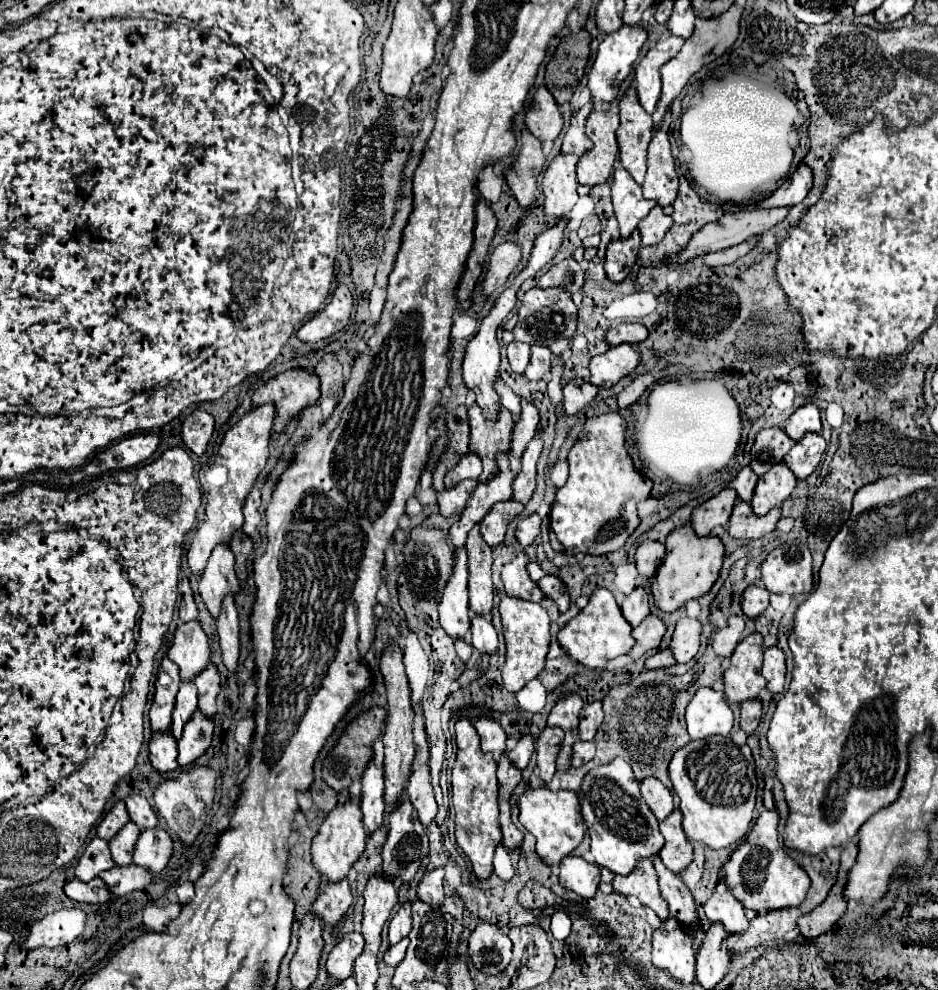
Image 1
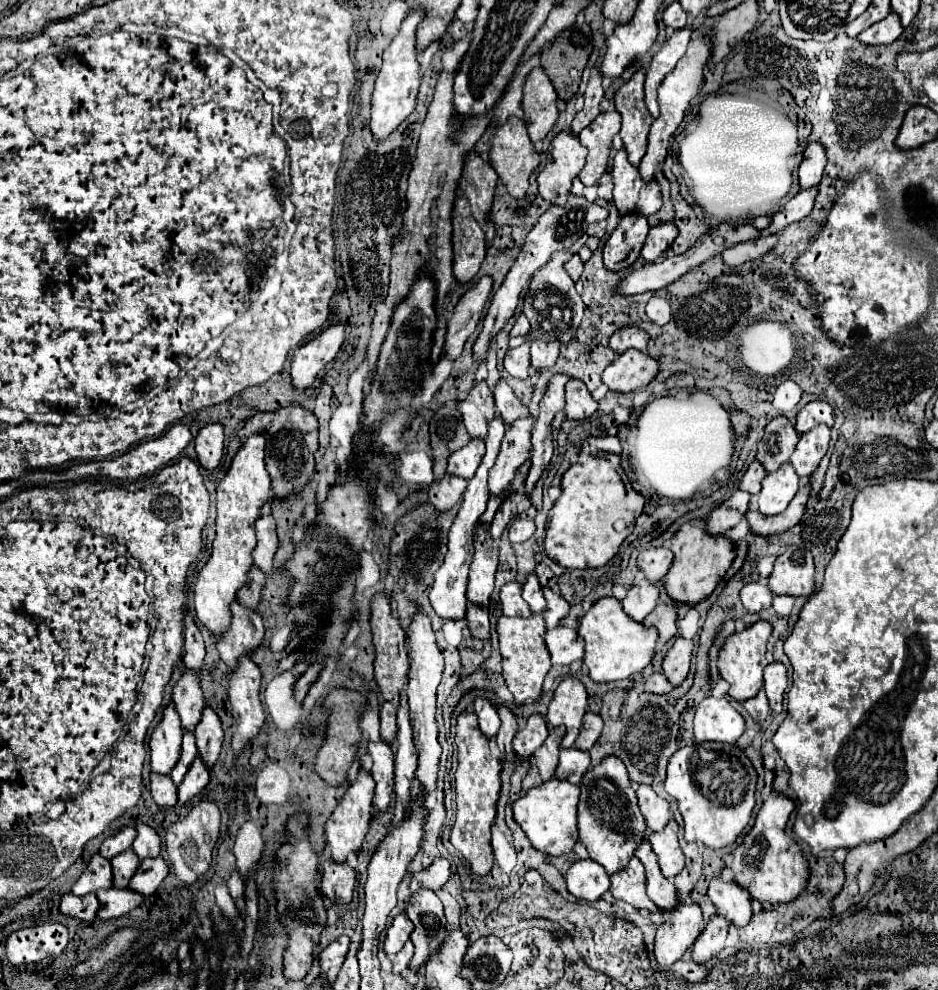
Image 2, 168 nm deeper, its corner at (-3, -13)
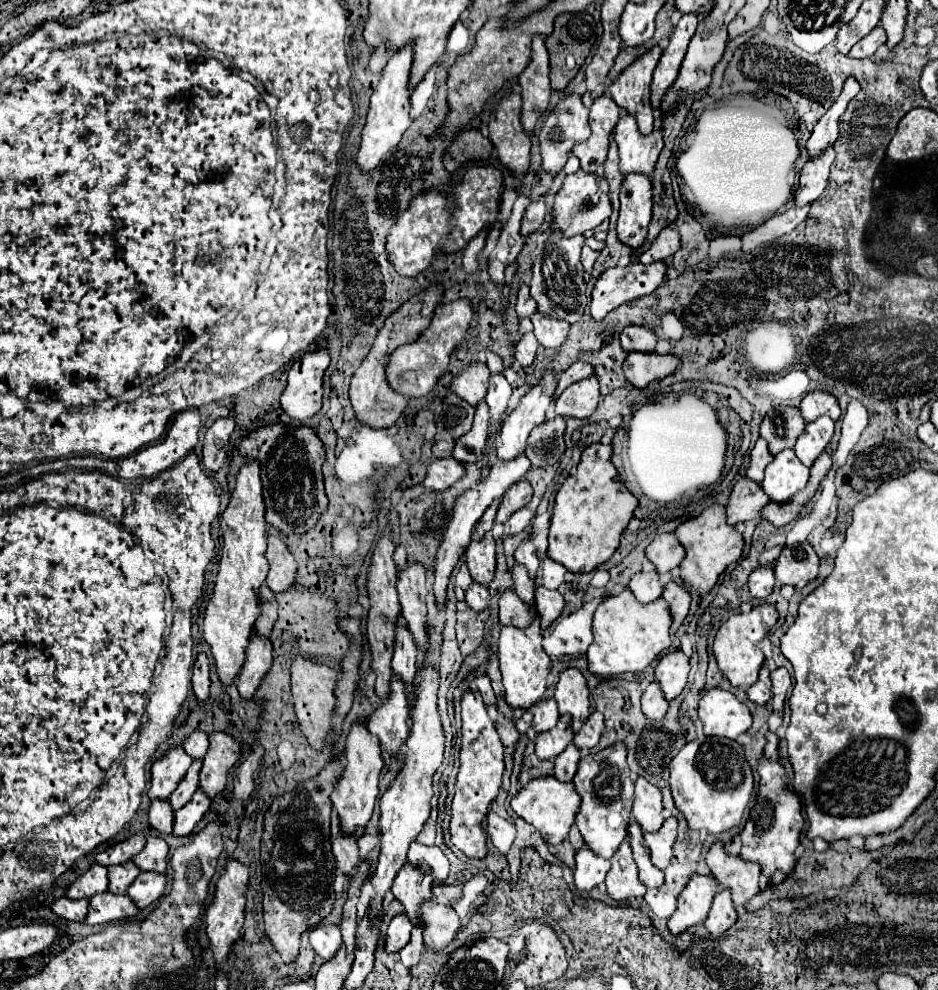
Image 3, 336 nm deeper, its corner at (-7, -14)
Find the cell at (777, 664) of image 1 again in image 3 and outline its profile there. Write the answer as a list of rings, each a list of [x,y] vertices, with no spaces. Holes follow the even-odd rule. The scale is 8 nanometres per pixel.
[[[777,668],[771,672],[771,682],[773,682],[773,712],[775,714],[783,714],[783,704],[785,704],[785,696],[787,696],[787,690],[791,686],[791,676],[785,668]]]

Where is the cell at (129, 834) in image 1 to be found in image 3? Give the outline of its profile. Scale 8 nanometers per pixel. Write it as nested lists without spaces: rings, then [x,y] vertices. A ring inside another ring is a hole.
[[[125,862],[119,866],[111,866],[109,870],[109,892],[111,894],[125,894],[131,882],[141,874],[141,870],[133,862]]]

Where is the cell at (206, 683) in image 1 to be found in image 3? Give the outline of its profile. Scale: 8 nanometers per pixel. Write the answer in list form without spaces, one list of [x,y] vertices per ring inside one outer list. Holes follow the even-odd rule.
[[[225,732],[209,734],[209,742],[211,742],[211,746],[203,760],[199,788],[209,798],[213,798],[225,790],[227,772],[241,760],[243,746],[239,746],[239,742]]]

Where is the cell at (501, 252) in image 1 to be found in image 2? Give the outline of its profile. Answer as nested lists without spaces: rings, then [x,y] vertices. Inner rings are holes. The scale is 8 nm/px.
[[[481,277],[479,283],[469,289],[459,303],[455,305],[455,315],[449,321],[445,335],[445,349],[451,359],[457,359],[463,351],[463,345],[471,333],[475,333],[479,319],[483,317],[483,307],[491,295],[493,277]]]

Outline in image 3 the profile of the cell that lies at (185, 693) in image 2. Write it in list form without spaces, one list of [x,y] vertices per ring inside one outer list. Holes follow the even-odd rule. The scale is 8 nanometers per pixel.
[[[195,730],[187,742],[183,744],[183,750],[193,758],[193,760],[203,760],[205,754],[207,754],[207,746],[209,746],[209,740],[207,740],[207,734],[201,732],[201,730]]]

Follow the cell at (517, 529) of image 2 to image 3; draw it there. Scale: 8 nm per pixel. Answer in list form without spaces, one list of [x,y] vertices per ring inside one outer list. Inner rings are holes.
[[[529,508],[517,510],[517,514],[511,514],[511,518],[503,524],[505,534],[519,534],[519,532],[523,532],[531,524],[533,516],[535,516],[535,512],[529,510]]]

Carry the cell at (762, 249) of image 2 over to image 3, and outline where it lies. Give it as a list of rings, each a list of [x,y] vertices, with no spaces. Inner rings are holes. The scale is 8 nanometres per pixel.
[[[803,206],[803,208],[789,208],[773,218],[769,218],[765,224],[757,226],[755,230],[743,234],[743,250],[753,250],[757,246],[763,246],[763,244],[769,244],[769,242],[775,242],[777,238],[789,234],[791,230],[795,230],[809,214],[809,208]]]

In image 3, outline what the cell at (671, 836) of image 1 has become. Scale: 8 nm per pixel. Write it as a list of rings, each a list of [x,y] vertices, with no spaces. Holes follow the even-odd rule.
[[[667,818],[663,826],[657,832],[643,832],[645,844],[649,846],[651,852],[651,862],[665,870],[669,866],[671,854],[673,854],[673,842],[677,838],[677,818]]]

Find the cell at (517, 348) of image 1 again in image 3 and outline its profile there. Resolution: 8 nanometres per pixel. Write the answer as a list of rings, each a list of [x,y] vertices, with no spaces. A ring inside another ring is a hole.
[[[527,332],[521,336],[521,340],[517,342],[515,346],[515,360],[521,364],[521,366],[531,366],[533,360],[535,360],[535,354],[537,354],[537,338],[533,332]]]

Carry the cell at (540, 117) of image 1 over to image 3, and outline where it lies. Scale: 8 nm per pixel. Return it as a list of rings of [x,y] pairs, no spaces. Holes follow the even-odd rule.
[[[535,36],[531,44],[531,62],[519,74],[521,84],[521,122],[527,132],[531,132],[541,118],[543,110],[549,106],[551,84],[549,84],[549,58],[543,38]]]

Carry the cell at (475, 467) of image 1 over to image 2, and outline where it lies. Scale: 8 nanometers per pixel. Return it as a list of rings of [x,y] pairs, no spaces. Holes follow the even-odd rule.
[[[479,439],[469,441],[467,447],[455,451],[449,457],[447,473],[455,475],[455,477],[463,477],[463,479],[469,481],[475,475],[475,469],[481,465],[483,453],[485,453],[485,443],[483,441],[479,441]]]

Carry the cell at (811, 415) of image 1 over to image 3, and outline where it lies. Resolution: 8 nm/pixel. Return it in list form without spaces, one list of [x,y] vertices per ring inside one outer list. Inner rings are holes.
[[[825,390],[809,392],[803,398],[803,402],[799,404],[799,410],[801,410],[805,422],[813,422],[815,418],[819,418],[823,414],[831,416],[833,420],[839,420],[839,416],[841,416],[841,408],[839,408],[837,398]]]

